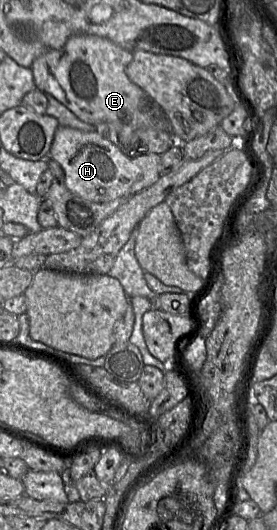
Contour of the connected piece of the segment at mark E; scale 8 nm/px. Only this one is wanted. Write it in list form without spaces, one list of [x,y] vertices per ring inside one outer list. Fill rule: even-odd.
[[[88,34],[72,35],[66,44],[57,50],[47,50],[37,57],[32,66],[35,87],[51,95],[71,110],[81,121],[92,125],[106,123],[109,130],[115,130],[121,142],[122,130],[154,128],[175,136],[173,127],[164,111],[126,74],[127,66],[133,60],[133,52],[128,51],[107,38]]]

